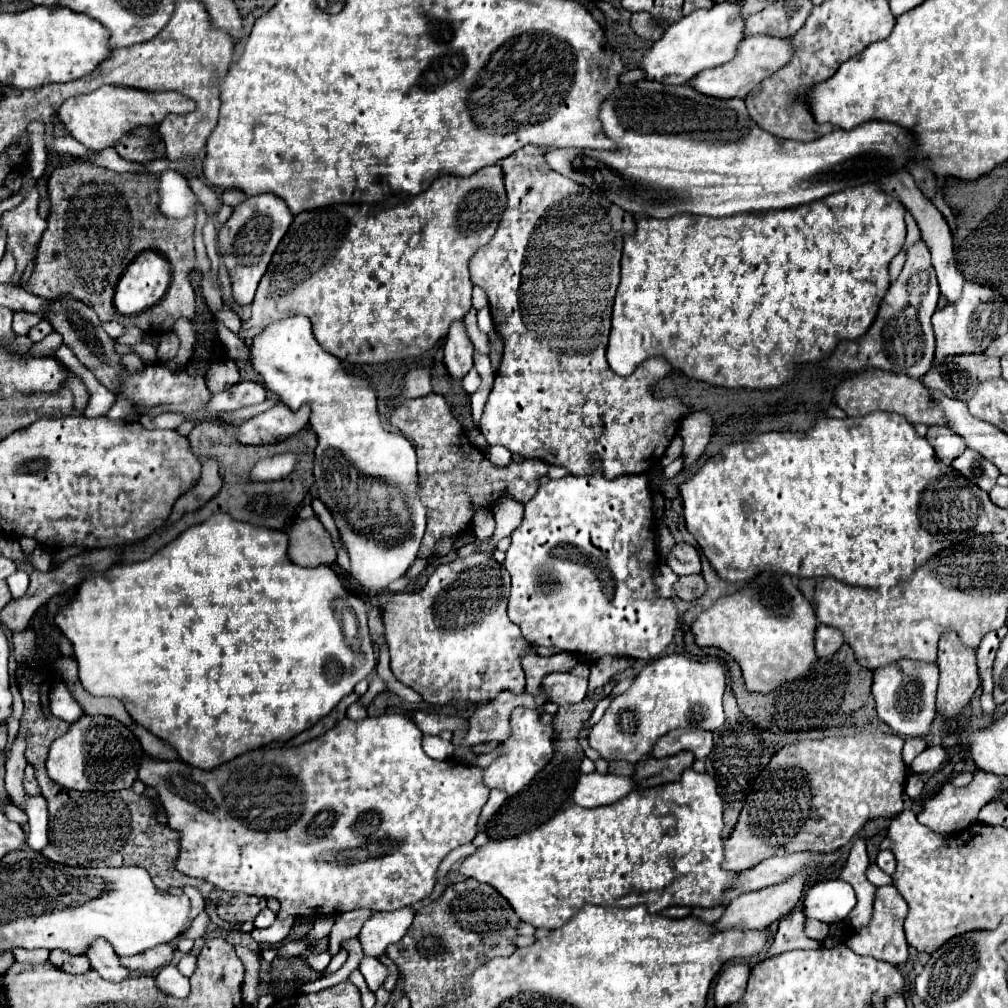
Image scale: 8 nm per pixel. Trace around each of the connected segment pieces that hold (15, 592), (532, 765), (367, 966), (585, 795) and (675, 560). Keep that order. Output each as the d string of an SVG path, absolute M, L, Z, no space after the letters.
M18 570L18 572L14 572L12 576L8 576L6 582L8 582L8 586L10 586L13 599L21 598L28 590L28 574L26 574L24 570Z
M516 708L516 714L512 714L512 738L502 742L502 748L506 754L502 754L498 760L494 760L486 770L484 770L484 784L488 788L500 788L508 792L508 796L518 794L532 778L536 772L540 772L552 758L552 726L540 722L540 712L538 710L526 710L526 708Z
M370 956L362 958L360 972L366 978L366 982L368 982L368 986L370 986L372 992L376 992L384 984L384 980L388 978L388 974L390 974L390 970L378 958L370 958Z
M582 774L576 790L572 794L574 802L582 808L598 808L606 804L614 804L632 792L636 786L630 776L614 776L614 774Z
M676 544L672 548L672 552L666 556L666 562L678 576L700 574L702 572L702 568L700 568L700 554L690 544Z

